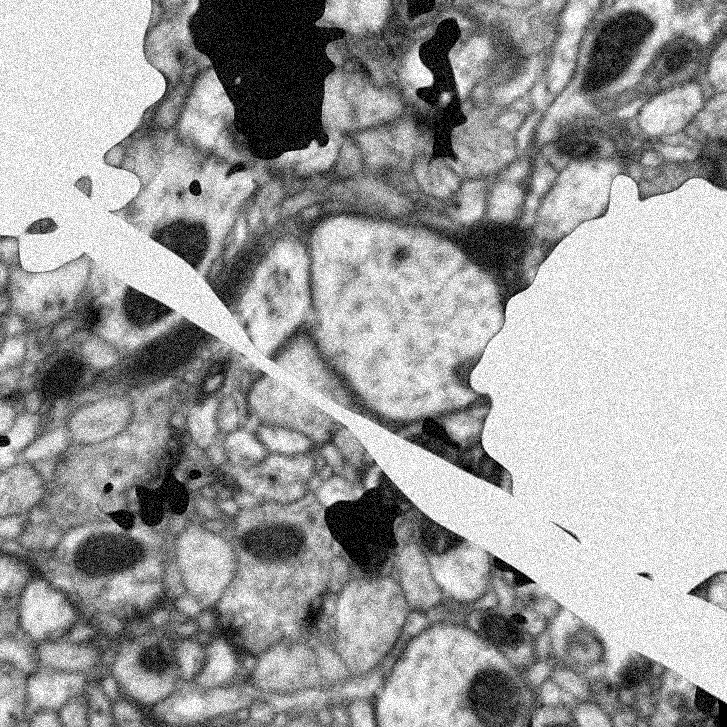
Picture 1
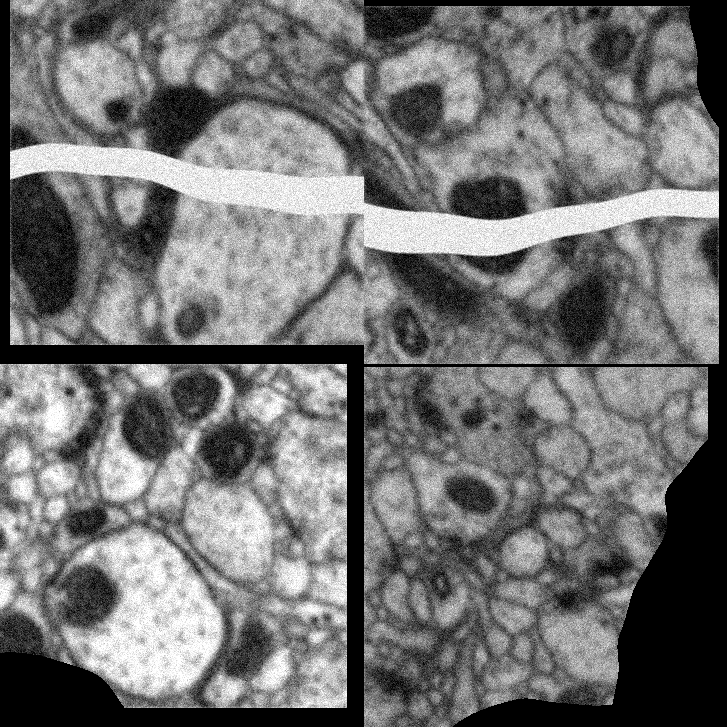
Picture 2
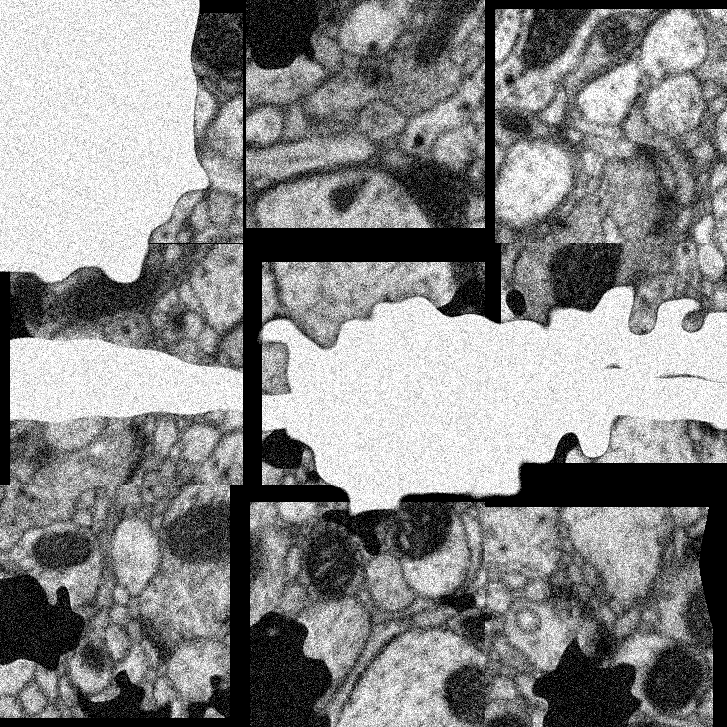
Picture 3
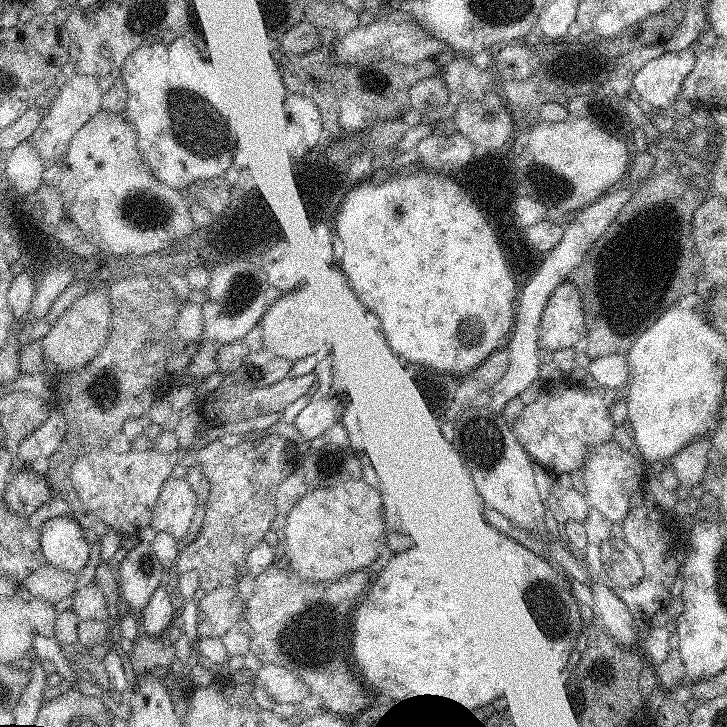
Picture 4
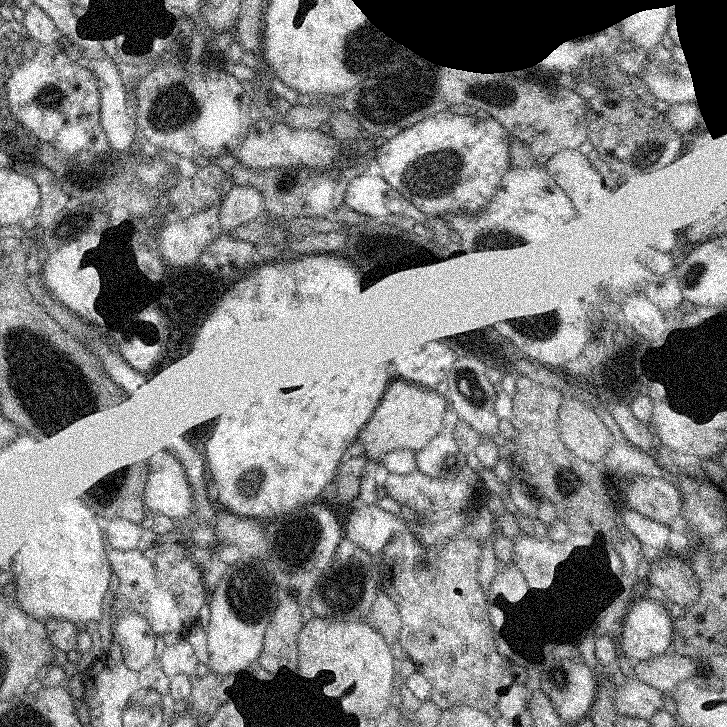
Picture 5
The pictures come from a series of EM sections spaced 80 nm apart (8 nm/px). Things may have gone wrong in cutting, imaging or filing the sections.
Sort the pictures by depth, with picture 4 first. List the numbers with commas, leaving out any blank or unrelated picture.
4, 5, 2, 1, 3

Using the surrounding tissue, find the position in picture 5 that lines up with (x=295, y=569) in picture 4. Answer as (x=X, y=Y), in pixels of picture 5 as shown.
(x=388, y=698)

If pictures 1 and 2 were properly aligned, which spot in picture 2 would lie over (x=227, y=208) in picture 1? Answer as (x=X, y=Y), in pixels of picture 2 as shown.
(x=427, y=173)

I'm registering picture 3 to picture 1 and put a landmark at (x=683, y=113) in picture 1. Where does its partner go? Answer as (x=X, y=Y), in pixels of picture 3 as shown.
(x=621, y=99)

